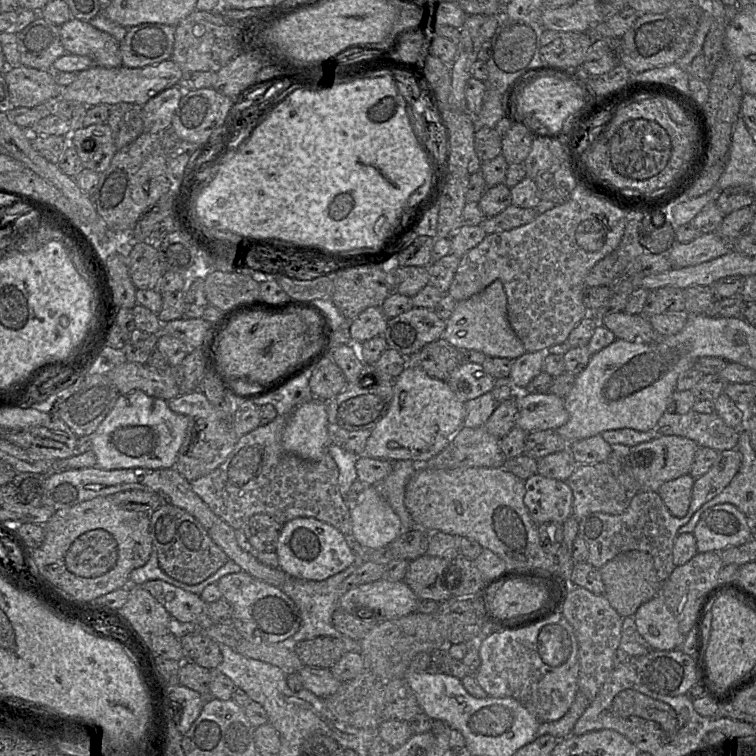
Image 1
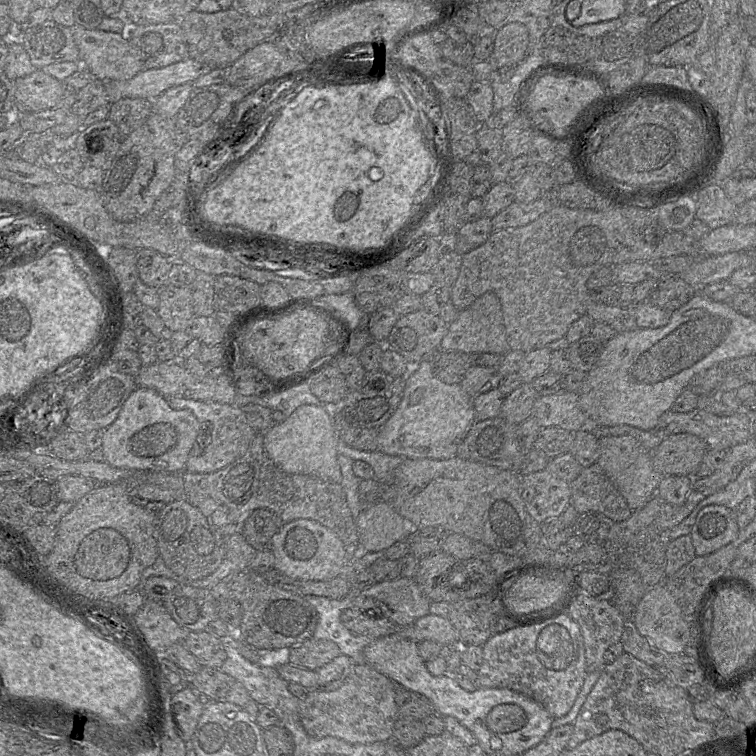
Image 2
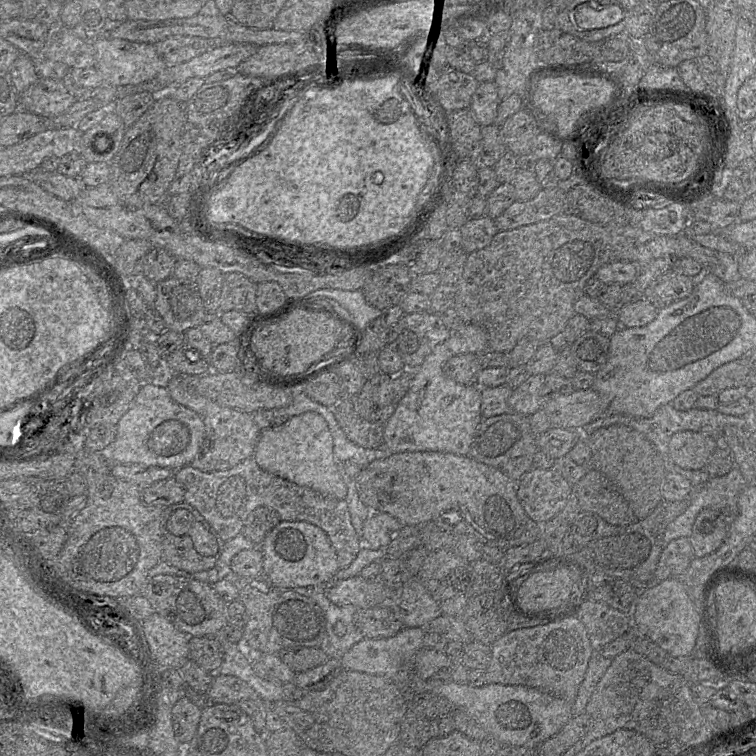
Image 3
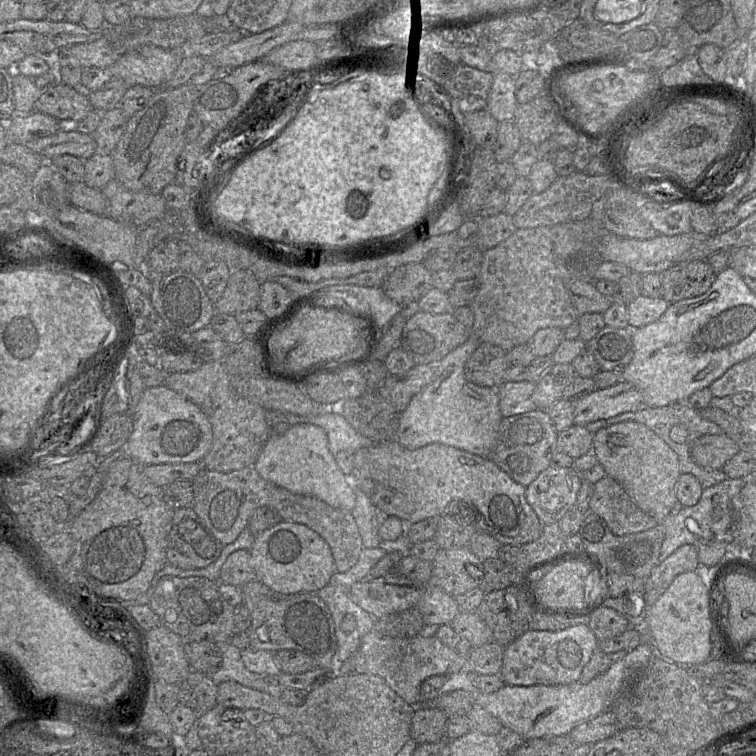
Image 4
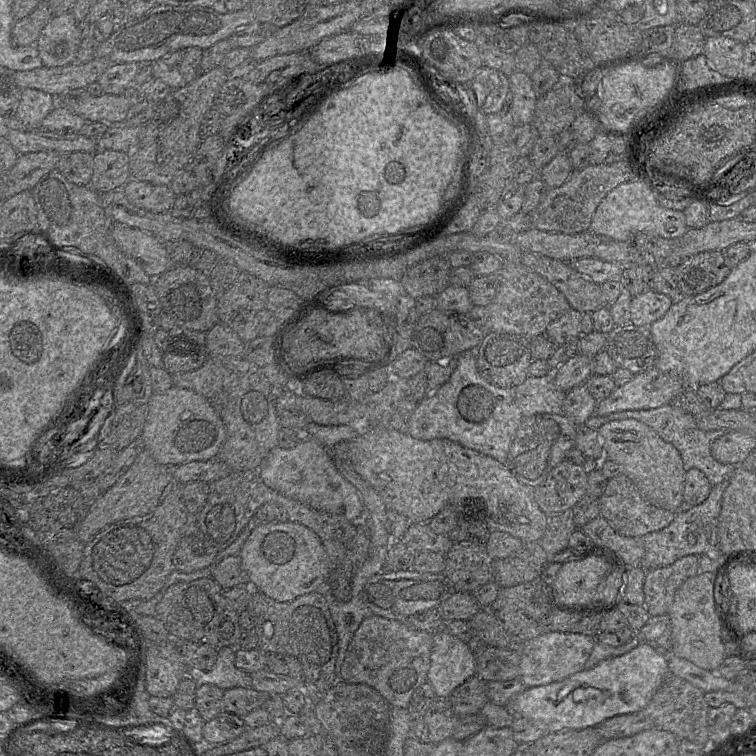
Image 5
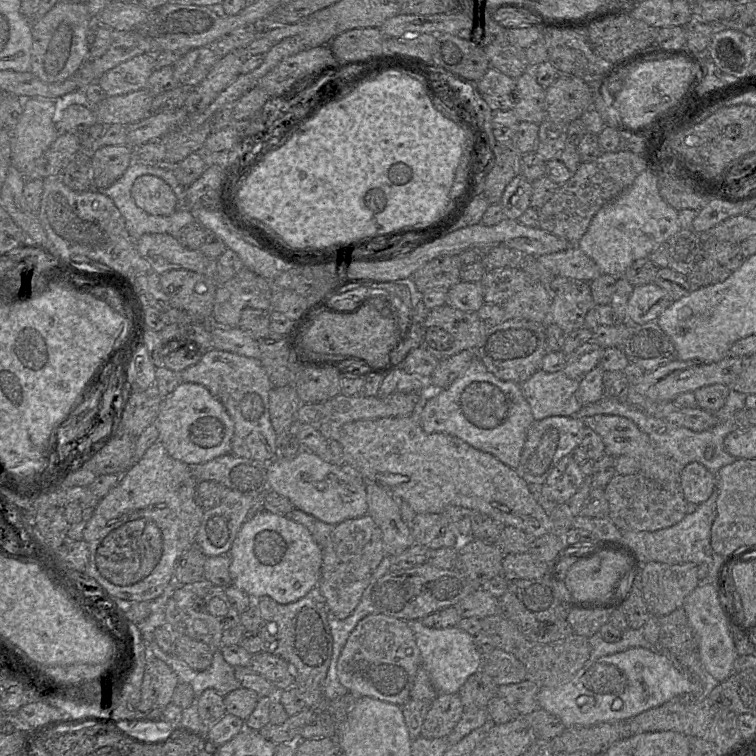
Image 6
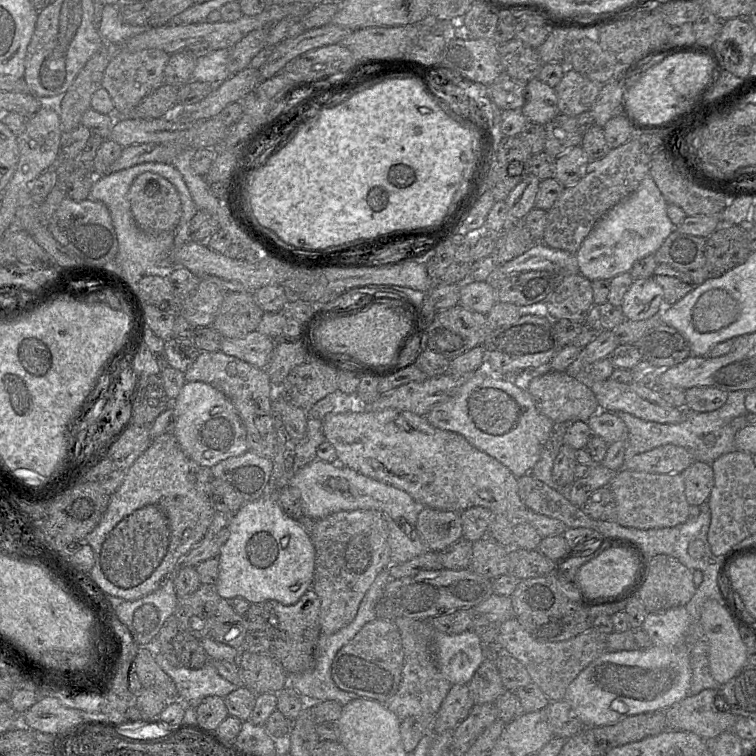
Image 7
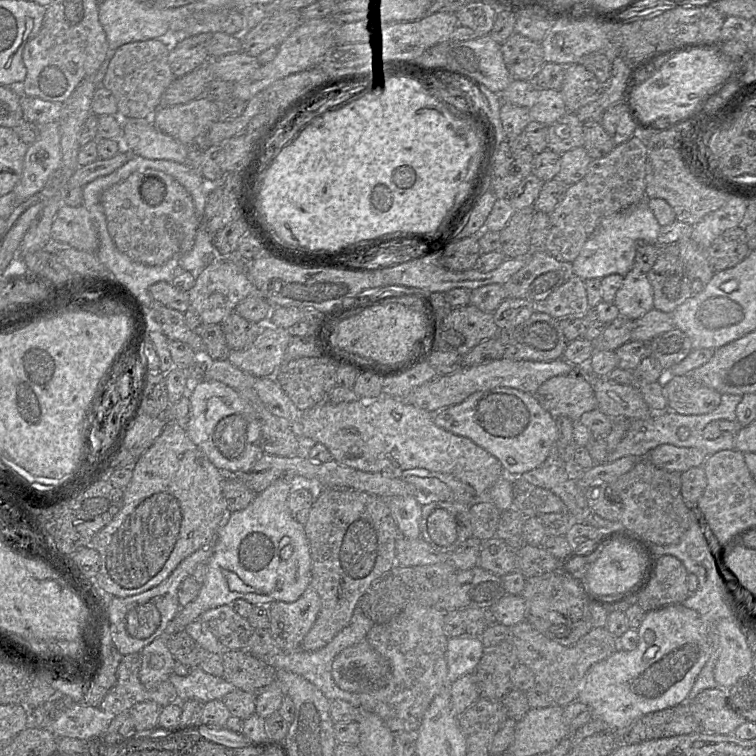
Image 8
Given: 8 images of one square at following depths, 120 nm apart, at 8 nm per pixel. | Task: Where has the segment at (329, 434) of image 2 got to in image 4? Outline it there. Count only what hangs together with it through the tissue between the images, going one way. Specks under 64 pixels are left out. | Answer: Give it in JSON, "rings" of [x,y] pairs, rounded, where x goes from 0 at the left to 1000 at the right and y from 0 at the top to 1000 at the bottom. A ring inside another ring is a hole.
{"rings":[[[407,560],[386,562],[372,577],[358,577],[348,590],[336,615],[351,635],[401,656],[415,656],[437,669],[466,676],[471,655],[464,634],[446,615],[435,594],[433,571],[425,563]]]}

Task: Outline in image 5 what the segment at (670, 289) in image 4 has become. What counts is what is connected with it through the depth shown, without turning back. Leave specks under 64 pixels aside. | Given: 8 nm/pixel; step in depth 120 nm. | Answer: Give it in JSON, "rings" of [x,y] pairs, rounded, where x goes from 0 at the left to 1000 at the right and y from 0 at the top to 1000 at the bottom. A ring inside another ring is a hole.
{"rings":[[[959,331],[926,333],[889,354],[902,392],[926,389],[951,377],[968,357]]]}

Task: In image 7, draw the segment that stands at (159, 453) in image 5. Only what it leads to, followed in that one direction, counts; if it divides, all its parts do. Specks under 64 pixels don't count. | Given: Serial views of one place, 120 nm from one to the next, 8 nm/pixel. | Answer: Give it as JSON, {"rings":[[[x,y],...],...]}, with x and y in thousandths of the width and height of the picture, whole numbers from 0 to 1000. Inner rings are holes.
{"rings":[[[246,504],[234,526],[228,530],[230,542],[229,575],[242,598],[259,612],[282,618],[287,612],[328,597],[325,570],[304,529],[279,509],[266,504]]]}

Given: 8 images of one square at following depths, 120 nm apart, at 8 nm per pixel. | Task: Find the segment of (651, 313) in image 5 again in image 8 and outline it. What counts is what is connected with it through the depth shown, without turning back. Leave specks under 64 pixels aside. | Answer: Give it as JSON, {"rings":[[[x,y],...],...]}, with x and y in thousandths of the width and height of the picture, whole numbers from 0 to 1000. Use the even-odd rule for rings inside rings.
{"rings":[[[835,356],[811,399],[821,419],[835,425],[848,421],[864,406],[864,381],[854,362]]]}

